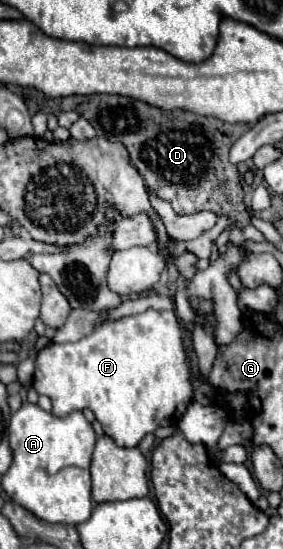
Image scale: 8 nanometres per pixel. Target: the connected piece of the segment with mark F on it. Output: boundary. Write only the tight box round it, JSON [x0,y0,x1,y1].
[37,310,193,448]

